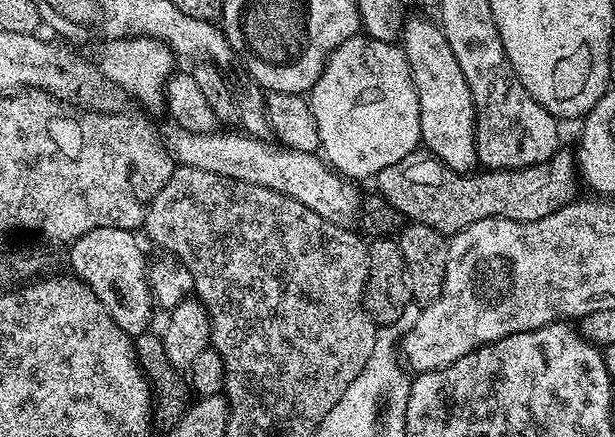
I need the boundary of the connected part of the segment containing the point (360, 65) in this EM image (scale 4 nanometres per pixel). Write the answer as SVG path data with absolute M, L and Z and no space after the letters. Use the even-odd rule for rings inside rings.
M366 34L349 38L331 51L323 73L309 89L311 113L317 122L319 146L326 163L335 172L348 176L374 178L385 166L399 164L401 158L420 147L419 103L411 81L411 71L402 47L385 40L372 40Z

